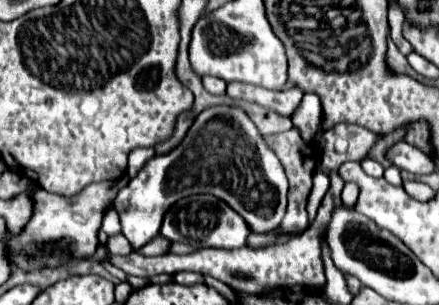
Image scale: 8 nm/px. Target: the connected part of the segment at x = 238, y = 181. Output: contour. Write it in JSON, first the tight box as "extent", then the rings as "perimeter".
{"extent":[116,107,288,249],"perimeter":[[[208,107],[200,115],[196,115],[182,143],[164,155],[154,155],[138,171],[138,175],[118,193],[116,211],[120,213],[122,233],[132,243],[134,249],[144,247],[154,235],[158,235],[162,217],[170,209],[170,205],[174,205],[182,197],[196,193],[208,193],[218,197],[220,201],[226,201],[230,207],[236,209],[236,213],[240,213],[246,219],[250,229],[256,233],[270,233],[280,227],[286,213],[286,193],[288,193],[286,173],[282,169],[280,159],[268,147],[266,139],[260,135],[256,125],[250,123],[250,117],[214,117],[214,107]]]}

